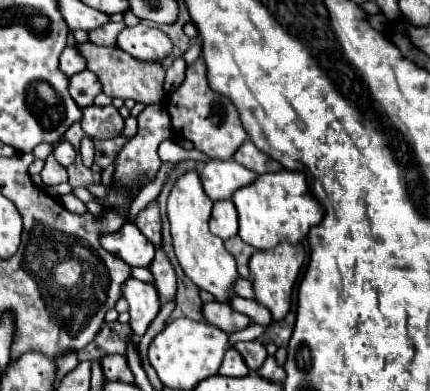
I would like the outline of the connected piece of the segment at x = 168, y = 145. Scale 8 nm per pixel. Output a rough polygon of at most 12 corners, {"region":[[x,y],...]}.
{"region":[[171,139],[159,145],[163,161],[207,161],[197,149],[187,151]]}

